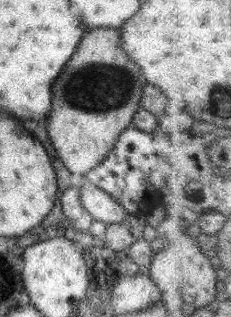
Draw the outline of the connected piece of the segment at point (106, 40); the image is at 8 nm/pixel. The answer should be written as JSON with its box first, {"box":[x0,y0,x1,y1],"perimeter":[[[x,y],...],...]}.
{"box":[45,28,146,174],"perimeter":[[[91,28],[81,36],[77,50],[51,88],[53,102],[45,126],[57,158],[71,174],[85,174],[107,156],[117,134],[131,125],[146,83],[139,68],[121,50],[118,29]]]}

